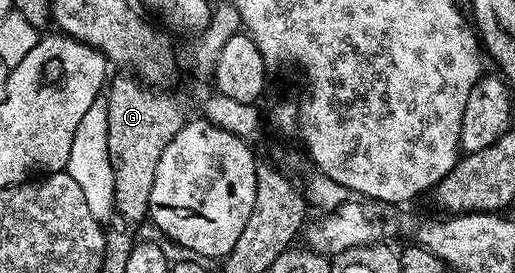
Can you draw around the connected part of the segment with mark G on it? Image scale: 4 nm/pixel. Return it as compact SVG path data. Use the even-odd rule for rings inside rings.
M126 76L130 77L118 77L115 81L113 78L109 82L104 100L108 107L108 159L112 163L114 180L114 213L122 216L128 224L134 225L137 221L147 220L150 212L150 192L152 183L156 179L156 163L160 163L160 155L164 155L164 147L172 143L174 136L186 124L188 114L176 94L162 93L166 91L143 83L137 76Z

